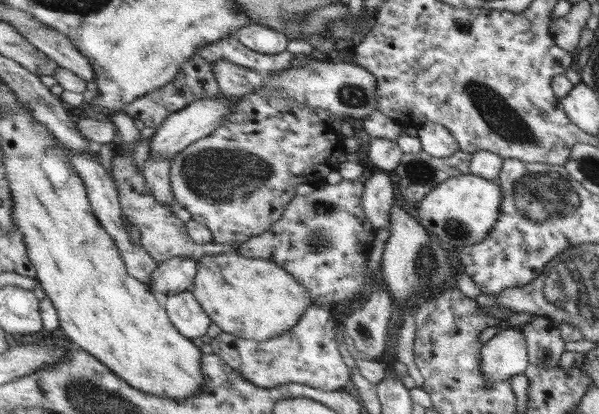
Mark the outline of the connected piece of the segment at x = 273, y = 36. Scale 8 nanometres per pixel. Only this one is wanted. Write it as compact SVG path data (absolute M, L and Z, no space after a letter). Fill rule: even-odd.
M260 24L247 25L239 29L236 36L243 44L246 44L246 47L254 48L254 51L268 55L286 51L290 40L284 33L278 33L275 29L270 29Z

